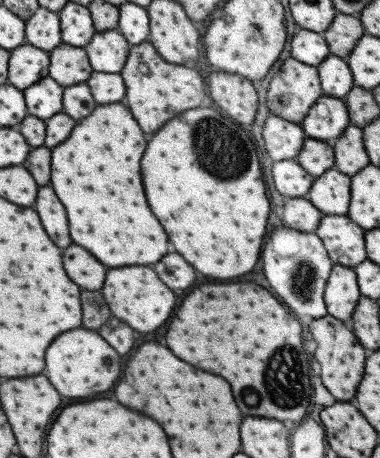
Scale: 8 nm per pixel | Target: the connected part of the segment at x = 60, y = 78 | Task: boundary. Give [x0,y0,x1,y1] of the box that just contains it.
[48,42,92,87]

